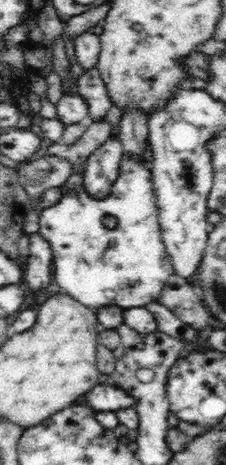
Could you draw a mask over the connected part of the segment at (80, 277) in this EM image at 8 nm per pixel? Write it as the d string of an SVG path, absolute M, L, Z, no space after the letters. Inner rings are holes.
M129 153L122 155L119 175L114 182L110 195L104 199L94 199L83 189L66 196L53 206L44 208L40 213L40 229L38 232L50 242L54 287L84 304L86 308L100 311L107 307L117 306L123 311L131 308L146 308L152 301L157 301L170 275L174 274L174 266L162 241L161 227L158 219L152 171L148 165L140 163ZM104 217L116 217L117 225L113 229L104 225Z

